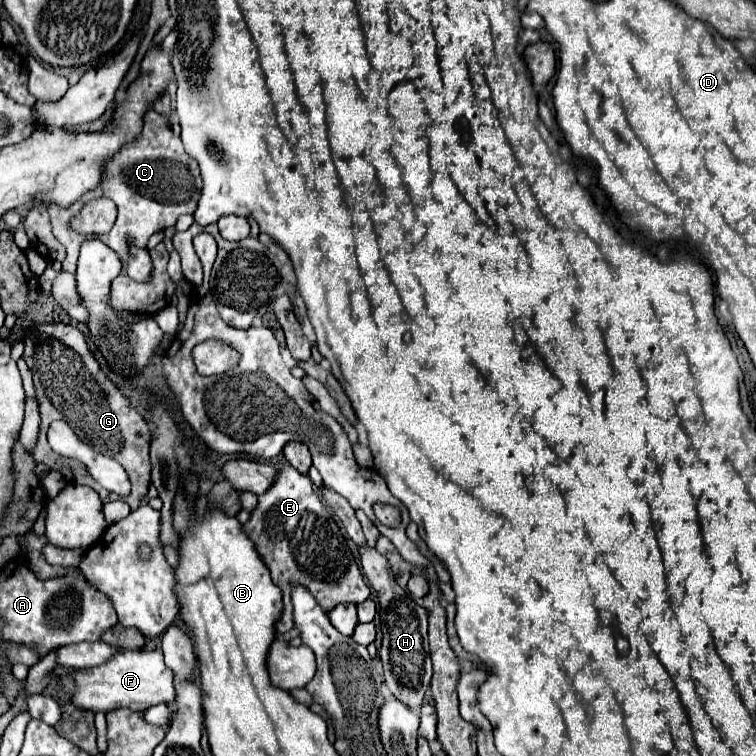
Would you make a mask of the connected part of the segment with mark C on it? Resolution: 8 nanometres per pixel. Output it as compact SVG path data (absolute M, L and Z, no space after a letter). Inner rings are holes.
M148 110L144 116L144 130L142 134L126 144L108 164L102 174L102 182L96 190L90 194L84 194L74 206L62 210L58 206L48 206L52 226L54 226L54 236L66 246L66 260L62 262L62 270L66 272L76 272L76 260L78 260L78 248L82 240L88 238L98 238L104 244L108 244L122 260L122 264L128 258L128 242L134 242L140 248L146 248L148 238L156 232L162 232L166 226L174 226L178 216L182 214L192 214L198 204L198 196L202 192L202 176L200 168L192 162L192 158L186 154L182 140L176 138L170 130L170 124L166 122L164 116L156 114L154 110ZM96 196L106 196L112 198L114 204L118 206L118 220L116 226L108 234L82 236L80 232L74 232L70 228L72 218L80 212L80 208L90 202Z

